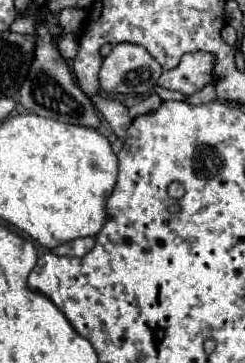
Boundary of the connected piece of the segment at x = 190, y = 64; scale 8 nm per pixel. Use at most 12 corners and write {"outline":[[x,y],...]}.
{"outline":[[183,55],[161,87],[191,95],[211,83],[211,55]]}

